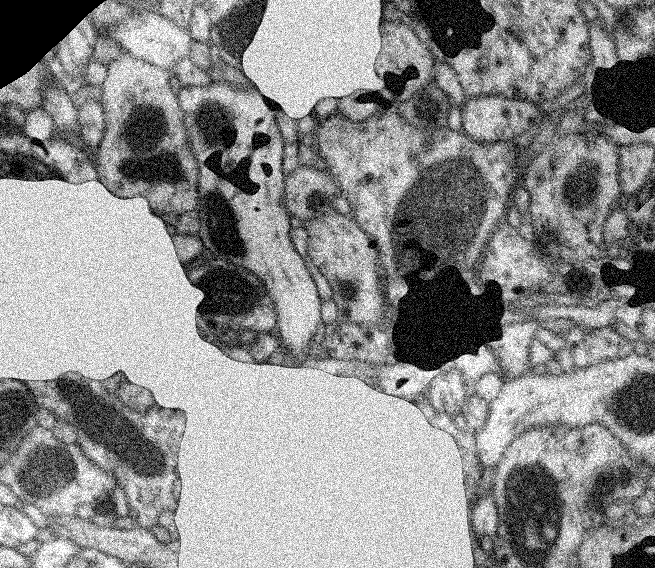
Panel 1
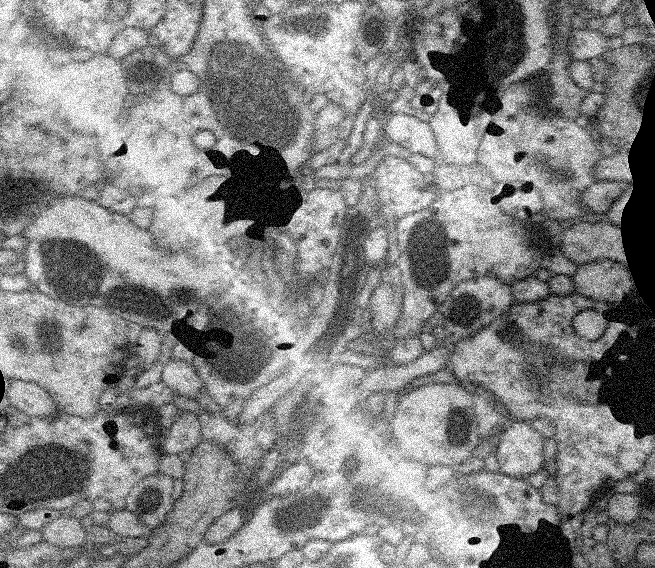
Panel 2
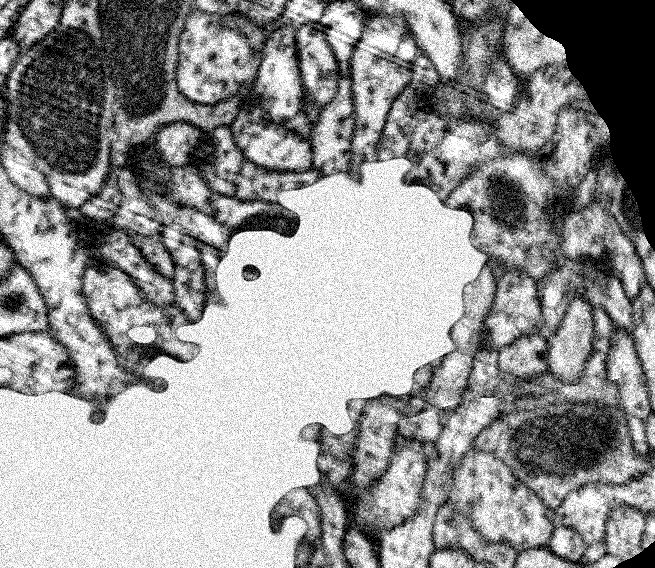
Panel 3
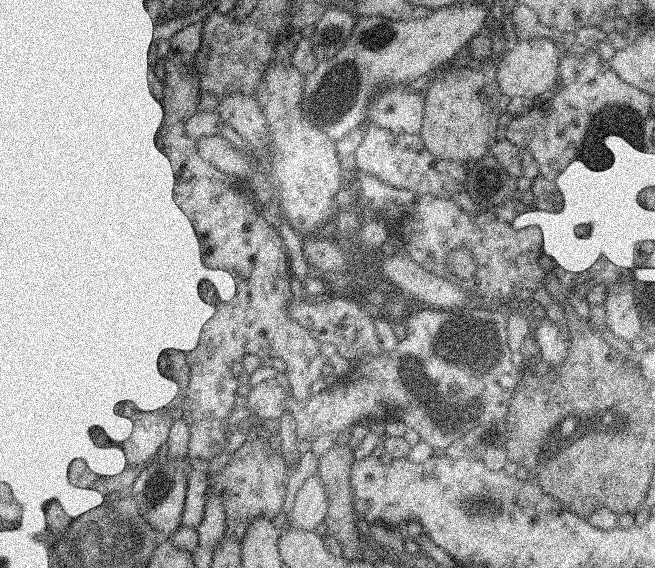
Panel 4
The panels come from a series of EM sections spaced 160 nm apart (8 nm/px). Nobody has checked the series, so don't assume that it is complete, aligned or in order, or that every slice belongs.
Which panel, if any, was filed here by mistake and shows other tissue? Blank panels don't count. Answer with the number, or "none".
3

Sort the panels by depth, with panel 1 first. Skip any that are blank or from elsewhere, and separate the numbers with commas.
1, 2, 4

